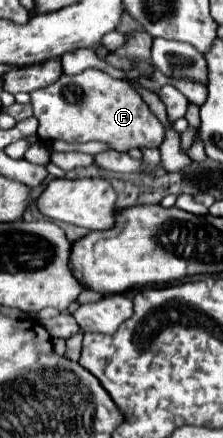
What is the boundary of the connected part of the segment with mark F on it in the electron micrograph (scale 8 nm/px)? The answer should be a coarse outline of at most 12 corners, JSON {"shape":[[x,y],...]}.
{"shape":[[87,68],[31,92],[49,144],[159,148],[127,80]]}

